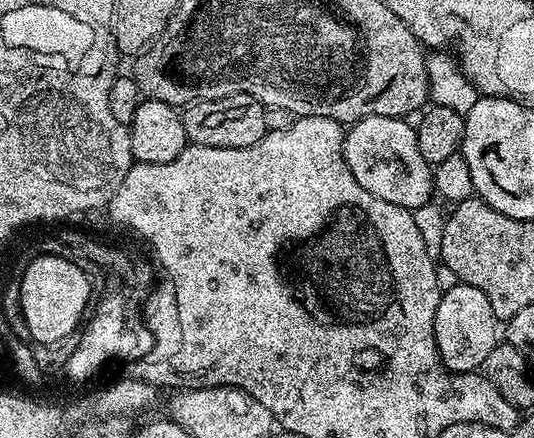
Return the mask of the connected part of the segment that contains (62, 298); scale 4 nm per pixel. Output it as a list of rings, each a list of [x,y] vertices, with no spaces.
[[[37,255],[22,276],[22,310],[33,344],[59,342],[72,331],[80,329],[87,316],[85,307],[89,304],[89,276],[80,268],[80,263],[74,262],[68,255],[59,255]]]

